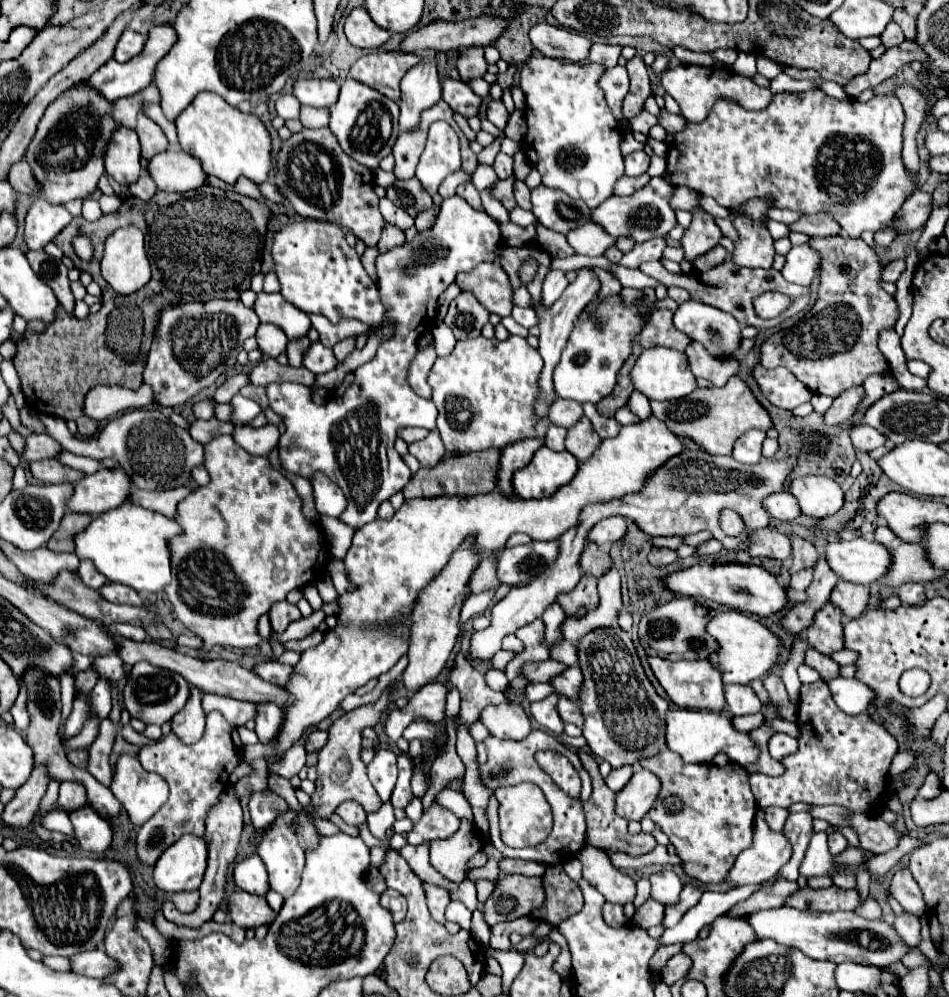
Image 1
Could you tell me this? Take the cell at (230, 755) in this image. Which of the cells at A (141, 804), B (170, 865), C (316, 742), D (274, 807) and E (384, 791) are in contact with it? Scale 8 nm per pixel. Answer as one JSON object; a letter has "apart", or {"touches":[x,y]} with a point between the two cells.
{"A":{"touches":[163,778]},"B":{"touches":[175,842]},"C":"apart","D":"apart","E":"apart"}

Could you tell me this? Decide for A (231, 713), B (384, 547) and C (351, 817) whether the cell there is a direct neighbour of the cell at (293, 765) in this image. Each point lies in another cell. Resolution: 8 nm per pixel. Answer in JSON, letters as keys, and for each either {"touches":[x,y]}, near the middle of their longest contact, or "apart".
{"A":"apart","B":{"touches":[292,744]},"C":"apart"}

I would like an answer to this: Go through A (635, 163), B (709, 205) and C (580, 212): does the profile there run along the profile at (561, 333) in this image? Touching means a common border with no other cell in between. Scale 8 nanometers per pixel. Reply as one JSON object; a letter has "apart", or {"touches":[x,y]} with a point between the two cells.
{"A":"apart","B":"apart","C":"apart"}

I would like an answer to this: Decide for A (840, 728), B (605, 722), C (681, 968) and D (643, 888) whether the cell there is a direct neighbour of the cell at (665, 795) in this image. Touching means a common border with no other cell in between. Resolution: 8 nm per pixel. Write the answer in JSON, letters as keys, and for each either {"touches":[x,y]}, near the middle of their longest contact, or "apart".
{"A":{"touches":[752,792]},"B":{"touches":[650,756]},"C":"apart","D":"apart"}

